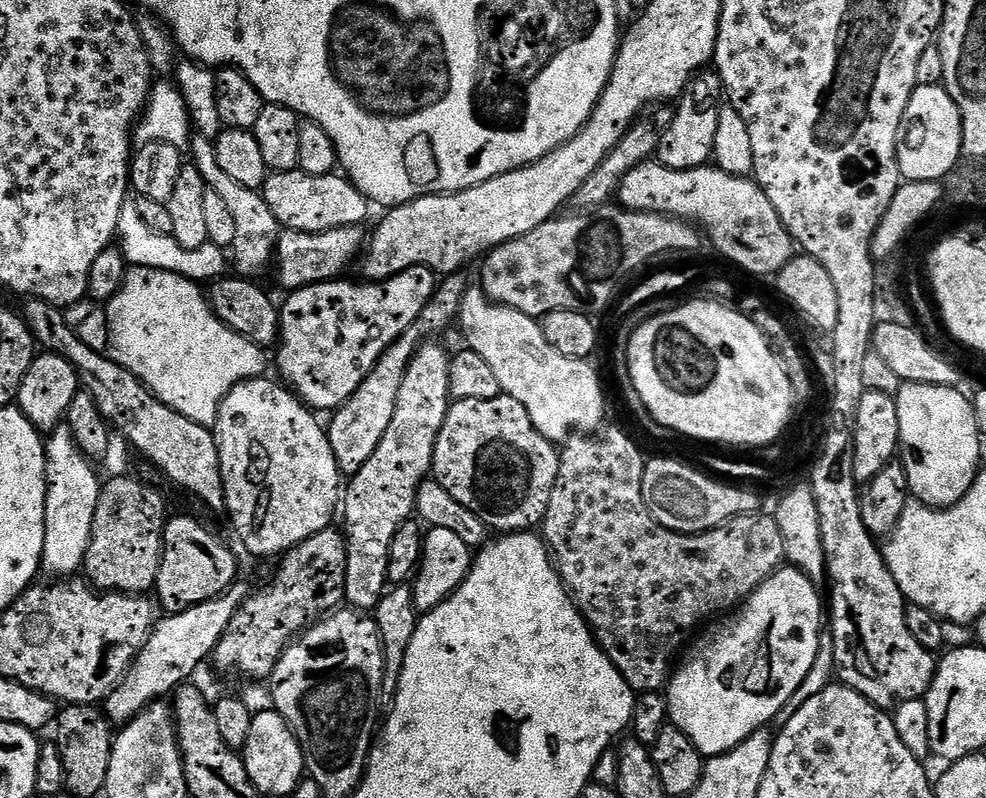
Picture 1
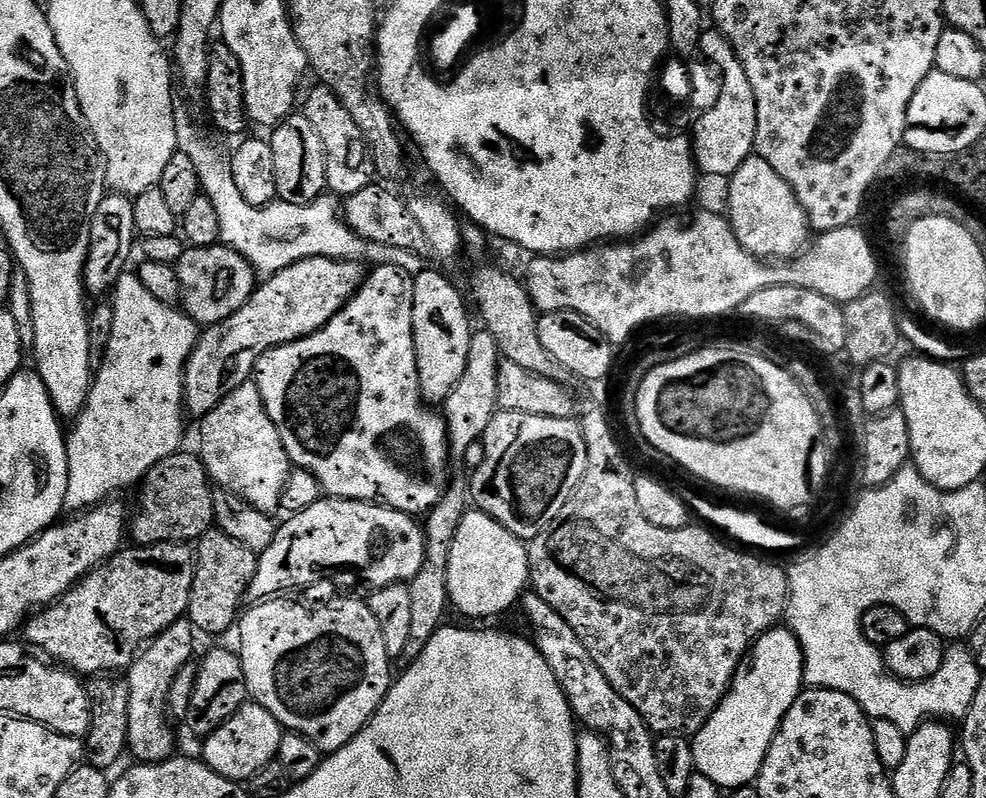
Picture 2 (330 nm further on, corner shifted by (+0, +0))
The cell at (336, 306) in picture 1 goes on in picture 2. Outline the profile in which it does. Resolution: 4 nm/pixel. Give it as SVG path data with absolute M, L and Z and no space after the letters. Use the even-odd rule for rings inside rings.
M396 266L373 267L365 275L363 284L353 294L347 306L322 330L301 340L278 346L274 350L266 350L266 354L262 354L256 363L254 383L257 390L260 391L260 397L270 422L274 422L276 433L286 450L289 461L299 471L309 472L329 497L337 500L367 500L373 504L383 504L386 508L396 508L400 512L406 512L409 516L416 518L419 517L419 512L420 515L427 514L443 496L446 481L449 479L449 477L447 478L448 468L444 463L450 460L450 453L443 419L437 413L435 416L432 412L424 412L426 404L421 397L420 383L416 377L416 351L414 350L410 315L412 307L410 284L407 279L404 281L404 276L398 269L399 267Z

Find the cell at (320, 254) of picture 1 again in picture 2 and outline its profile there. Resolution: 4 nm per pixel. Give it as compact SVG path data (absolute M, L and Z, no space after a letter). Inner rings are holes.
M217 246L215 248L189 248L185 247L182 258L174 265L178 274L180 287L180 304L185 316L198 326L211 326L230 318L230 314L237 312L256 291L258 287L257 273L232 248Z

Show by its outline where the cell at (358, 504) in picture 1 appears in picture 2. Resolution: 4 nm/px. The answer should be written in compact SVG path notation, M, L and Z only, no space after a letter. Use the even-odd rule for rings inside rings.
M440 272L418 273L416 281L411 281L410 295L416 377L420 383L420 394L429 405L440 406L450 394L450 390L454 390L458 378L462 378L462 370L466 368L474 331L474 325L468 321L469 305L466 300L464 305L459 290Z

